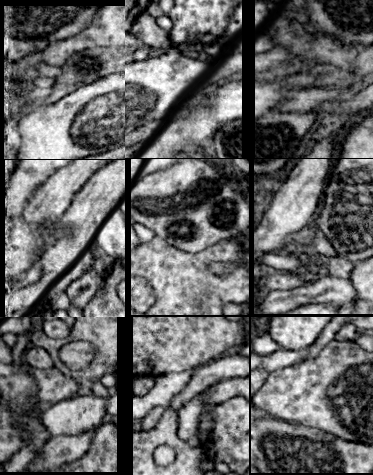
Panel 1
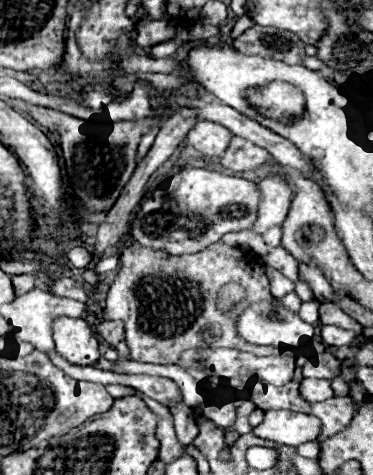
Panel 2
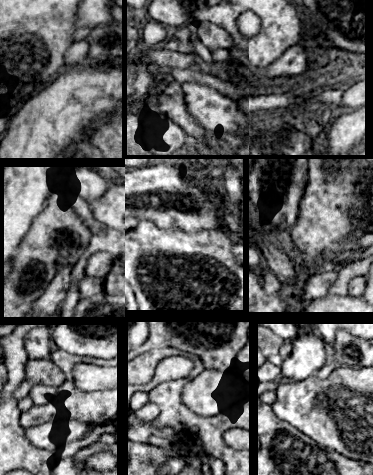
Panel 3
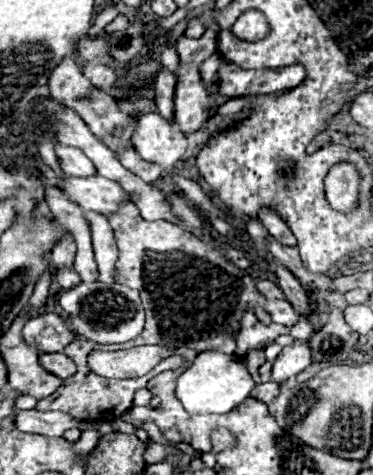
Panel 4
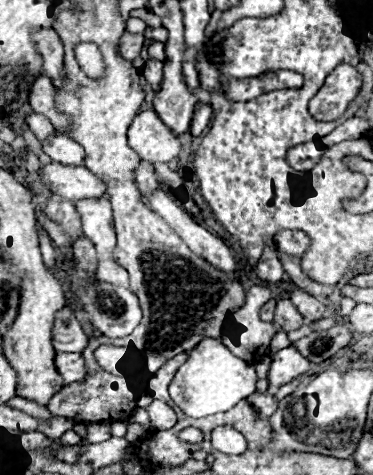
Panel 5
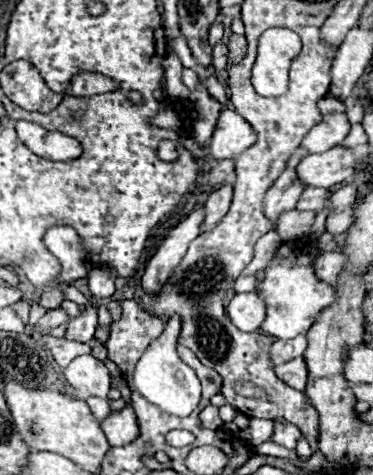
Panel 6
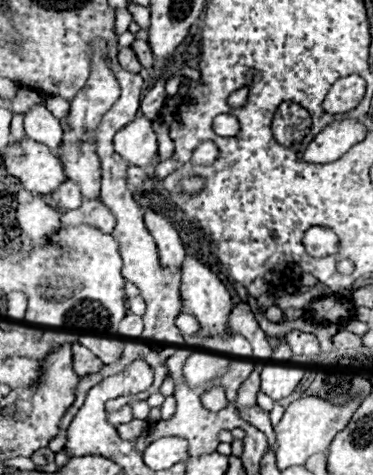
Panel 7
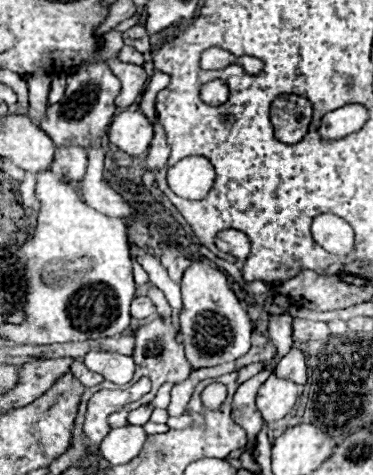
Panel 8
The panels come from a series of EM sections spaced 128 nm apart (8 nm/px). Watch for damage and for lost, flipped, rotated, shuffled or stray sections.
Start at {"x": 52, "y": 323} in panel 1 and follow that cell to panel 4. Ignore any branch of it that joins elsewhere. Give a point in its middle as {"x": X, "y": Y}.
{"x": 109, "y": 314}

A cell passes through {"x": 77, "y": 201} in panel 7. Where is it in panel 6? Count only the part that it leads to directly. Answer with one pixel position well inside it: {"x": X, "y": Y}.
{"x": 313, "y": 199}

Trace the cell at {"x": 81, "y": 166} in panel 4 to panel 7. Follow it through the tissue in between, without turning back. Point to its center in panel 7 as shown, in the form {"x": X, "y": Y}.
{"x": 39, "y": 124}

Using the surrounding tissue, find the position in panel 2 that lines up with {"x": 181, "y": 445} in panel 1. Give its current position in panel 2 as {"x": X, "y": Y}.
{"x": 192, "y": 450}

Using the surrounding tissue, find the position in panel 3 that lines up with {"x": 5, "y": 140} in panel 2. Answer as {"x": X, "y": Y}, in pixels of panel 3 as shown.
{"x": 359, "y": 136}

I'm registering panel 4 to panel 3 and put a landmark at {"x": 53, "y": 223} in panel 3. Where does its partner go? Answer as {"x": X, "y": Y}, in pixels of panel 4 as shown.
{"x": 48, "y": 216}

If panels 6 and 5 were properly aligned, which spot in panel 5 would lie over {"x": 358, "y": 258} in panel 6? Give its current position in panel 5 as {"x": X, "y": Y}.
{"x": 14, "y": 258}

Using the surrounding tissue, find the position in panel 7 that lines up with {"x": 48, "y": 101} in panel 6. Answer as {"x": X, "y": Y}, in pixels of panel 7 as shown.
{"x": 318, "y": 113}

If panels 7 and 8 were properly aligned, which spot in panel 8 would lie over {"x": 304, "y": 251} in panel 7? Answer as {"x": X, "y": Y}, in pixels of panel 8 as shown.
{"x": 305, "y": 241}

